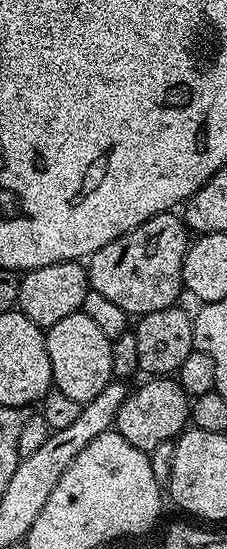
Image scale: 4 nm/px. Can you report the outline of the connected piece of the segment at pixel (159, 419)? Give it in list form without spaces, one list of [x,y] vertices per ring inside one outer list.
[[[155,375],[144,385],[132,388],[127,394],[125,403],[115,416],[114,432],[119,433],[133,447],[144,451],[156,449],[161,443],[175,441],[179,434],[189,425],[189,398],[178,380],[171,375]]]

